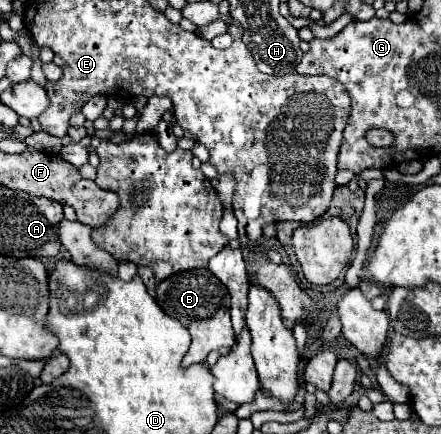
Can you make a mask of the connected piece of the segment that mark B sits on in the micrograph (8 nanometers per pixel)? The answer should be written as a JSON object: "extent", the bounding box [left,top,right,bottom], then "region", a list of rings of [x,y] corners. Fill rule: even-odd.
{"extent":[157,268,235,368],"region":[[[207,268],[179,272],[163,282],[159,282],[157,284],[157,302],[169,316],[177,318],[191,332],[191,346],[181,362],[185,368],[195,362],[205,362],[205,358],[211,350],[217,350],[221,346],[231,348],[235,344],[235,332],[233,332],[231,320],[229,320],[231,296],[229,296],[227,288],[221,284],[221,280],[215,278]]]}

